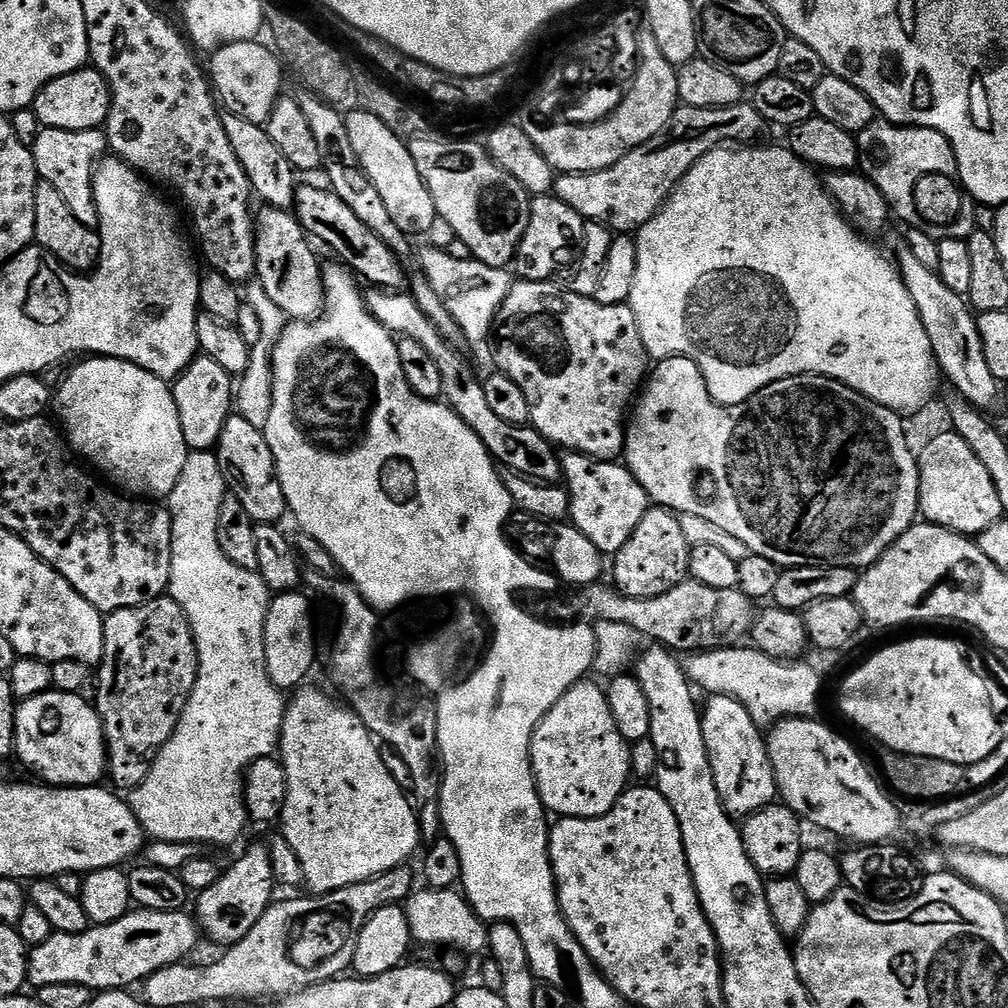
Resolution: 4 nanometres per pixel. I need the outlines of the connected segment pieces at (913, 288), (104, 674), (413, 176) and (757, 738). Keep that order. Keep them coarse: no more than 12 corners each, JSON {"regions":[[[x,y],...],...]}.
{"regions":[[[906,246],[898,267],[936,366],[985,414],[1001,385],[976,316]],[[165,594],[104,616],[94,707],[117,789],[144,781],[199,669]],[[363,110],[346,130],[394,226],[423,237],[436,207],[407,143]],[[709,695],[700,725],[729,816],[778,796],[765,733],[742,702]]]}

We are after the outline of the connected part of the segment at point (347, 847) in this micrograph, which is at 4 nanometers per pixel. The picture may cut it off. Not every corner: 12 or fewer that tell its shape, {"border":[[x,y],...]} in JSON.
{"border":[[287,701],[279,827],[309,893],[407,865],[417,809],[351,707]]}

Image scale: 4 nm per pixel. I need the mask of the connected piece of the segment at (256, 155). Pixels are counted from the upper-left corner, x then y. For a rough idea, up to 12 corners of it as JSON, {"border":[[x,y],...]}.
{"border":[[221,111],[253,193],[291,209],[298,173],[267,127]]}

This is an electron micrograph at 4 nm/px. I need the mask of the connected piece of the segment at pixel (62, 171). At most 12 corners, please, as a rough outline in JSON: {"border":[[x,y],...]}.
{"border":[[41,127],[30,147],[82,226],[100,215],[92,183],[107,135]]}

